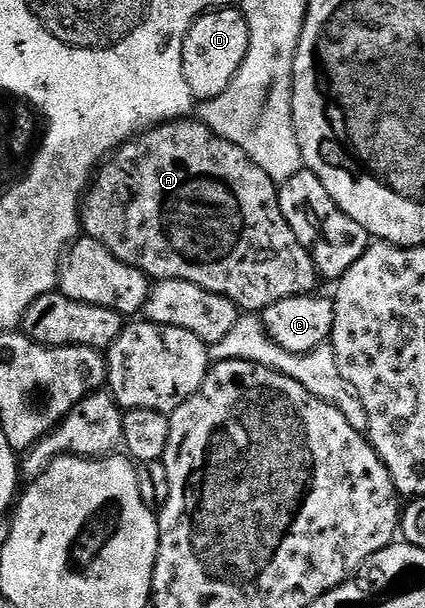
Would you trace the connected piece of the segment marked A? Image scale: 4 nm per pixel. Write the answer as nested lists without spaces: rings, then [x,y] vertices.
[[[200,120],[190,121],[164,122],[139,133],[125,143],[113,157],[97,167],[80,203],[80,226],[85,237],[95,238],[97,242],[104,244],[104,248],[108,248],[108,252],[112,252],[112,256],[124,260],[124,264],[132,264],[132,268],[144,272],[151,280],[175,278],[191,282],[232,300],[242,312],[261,312],[276,304],[276,300],[317,291],[318,282],[320,283],[318,269],[315,268],[310,253],[296,240],[296,232],[288,228],[288,220],[284,220],[284,212],[280,212],[279,187],[268,176],[268,172],[264,172],[264,168],[256,165],[236,144],[216,136],[216,132],[212,132]]]

